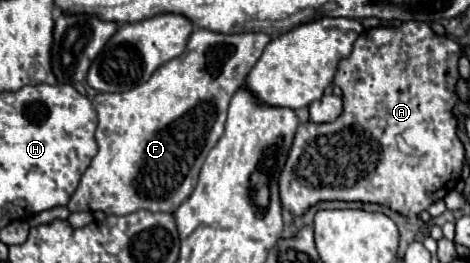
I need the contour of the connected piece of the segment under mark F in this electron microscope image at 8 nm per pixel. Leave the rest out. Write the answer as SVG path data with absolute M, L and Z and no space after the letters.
M194 29L186 51L180 57L164 63L146 83L126 93L98 93L92 99L92 107L98 113L98 153L72 193L68 209L90 213L102 211L106 215L130 215L140 209L152 213L174 213L176 207L194 191L202 163L224 131L228 103L268 43L270 35L266 33L224 35Z

